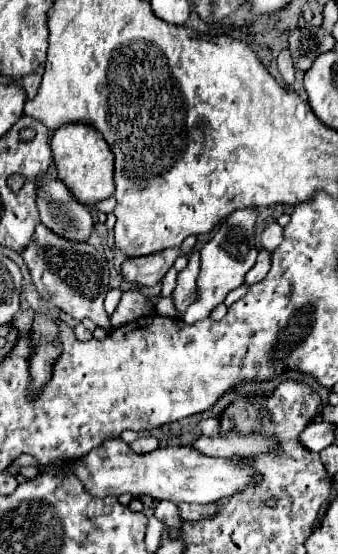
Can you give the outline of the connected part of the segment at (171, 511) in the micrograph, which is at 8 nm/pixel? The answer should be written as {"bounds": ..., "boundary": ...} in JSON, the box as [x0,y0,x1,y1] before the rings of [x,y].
{"bounds":[155,502,181,538],"boundary":[[[159,502],[155,508],[155,518],[161,520],[171,530],[171,538],[177,536],[179,526],[181,526],[181,518],[179,518],[177,506],[173,502]]]}

